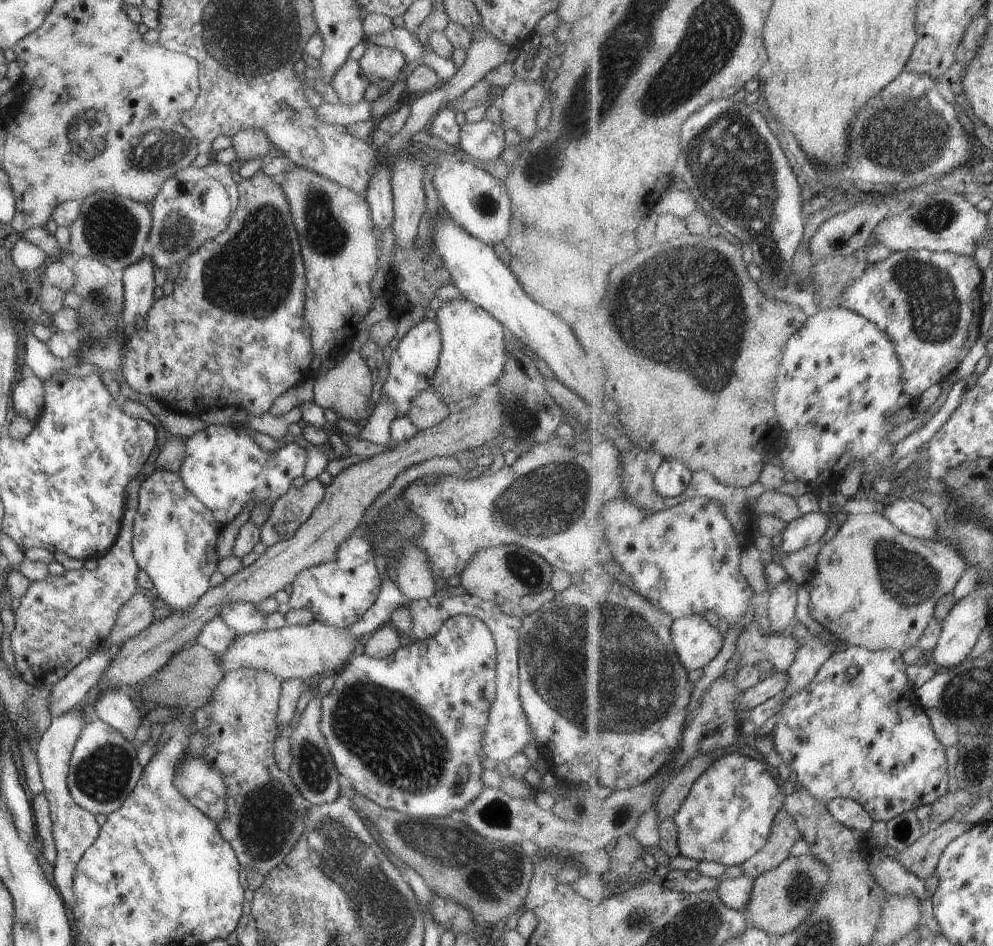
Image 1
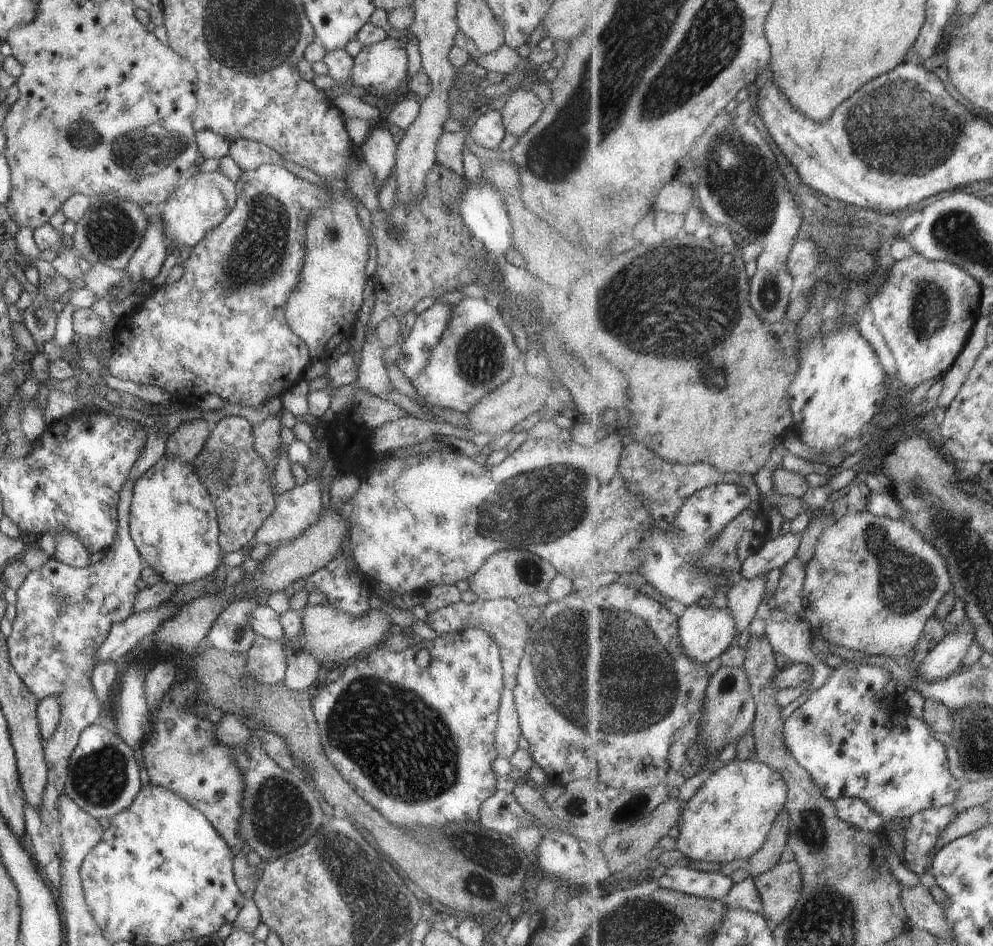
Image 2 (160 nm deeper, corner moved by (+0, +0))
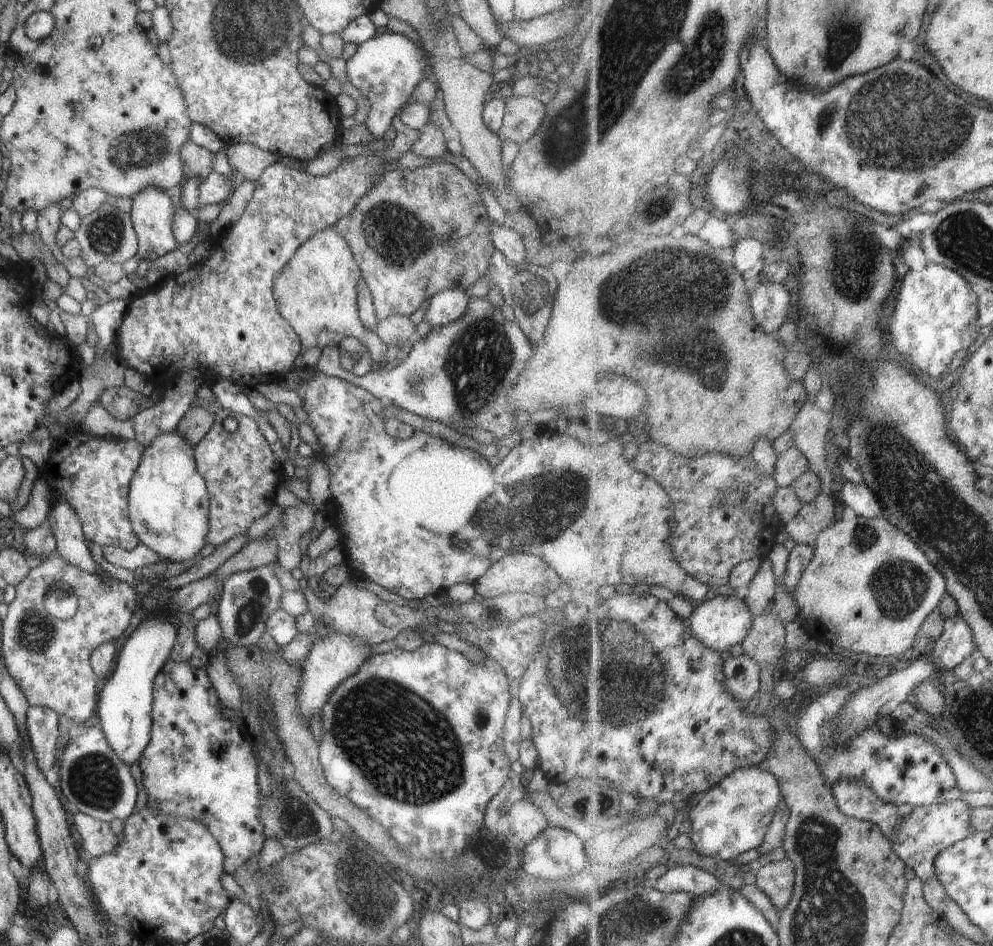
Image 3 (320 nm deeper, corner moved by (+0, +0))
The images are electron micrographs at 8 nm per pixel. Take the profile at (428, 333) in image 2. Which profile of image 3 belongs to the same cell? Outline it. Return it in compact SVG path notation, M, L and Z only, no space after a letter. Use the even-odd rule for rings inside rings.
M464 289L440 290L430 298L423 320L427 320L432 327L454 321L464 313L470 300Z

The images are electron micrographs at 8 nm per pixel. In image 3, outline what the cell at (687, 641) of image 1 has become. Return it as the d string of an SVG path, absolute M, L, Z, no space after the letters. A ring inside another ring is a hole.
M717 594L713 599L696 604L691 616L687 617L693 633L705 646L713 650L727 651L727 648L742 643L754 625L754 616L744 599L731 595Z

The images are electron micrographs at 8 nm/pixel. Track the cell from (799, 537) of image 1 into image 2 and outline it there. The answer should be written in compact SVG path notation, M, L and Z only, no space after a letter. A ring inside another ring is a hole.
M787 533L769 540L760 552L747 558L742 565L741 577L753 580L761 574L766 575L775 568L783 570L797 556L802 538L801 533Z

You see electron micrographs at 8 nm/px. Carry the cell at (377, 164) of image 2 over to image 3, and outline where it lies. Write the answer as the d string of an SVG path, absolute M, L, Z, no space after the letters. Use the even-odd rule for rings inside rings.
M386 30L357 45L357 50L345 61L348 81L370 103L366 119L367 130L378 143L388 128L391 118L411 99L413 87L425 79L425 47L411 41L401 32Z

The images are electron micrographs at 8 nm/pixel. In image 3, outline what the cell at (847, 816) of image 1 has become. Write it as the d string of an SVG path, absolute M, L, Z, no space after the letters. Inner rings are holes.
M843 779L831 782L834 797L839 810L854 819L875 823L883 834L891 840L894 851L903 859L907 870L912 869L915 876L923 882L929 882L936 876L936 862L938 856L947 851L950 846L966 839L975 833L972 825L972 810L963 799L947 801L938 805L914 807L911 814L904 817L899 814L897 805L885 802L879 795L859 779Z

